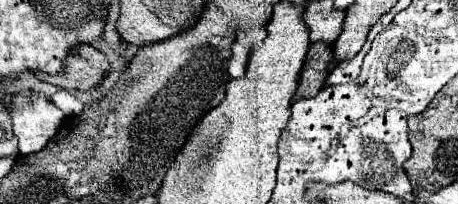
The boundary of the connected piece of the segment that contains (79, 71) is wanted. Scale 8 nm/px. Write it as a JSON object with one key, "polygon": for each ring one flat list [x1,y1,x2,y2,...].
{"polygon":[[85,45,85,47,79,47,77,53,69,55,65,73,61,73,61,75,43,75,43,73,39,75,37,73,37,77,41,81,47,81,47,83,57,85,67,91,73,91,73,89,91,91,103,81,103,77,109,71,111,71,111,63,109,63,107,55,97,51,91,45]]}

